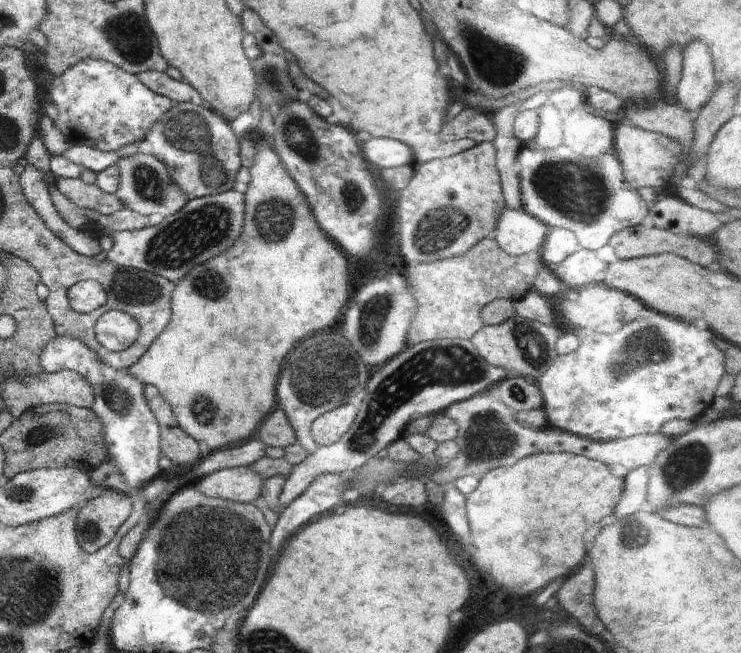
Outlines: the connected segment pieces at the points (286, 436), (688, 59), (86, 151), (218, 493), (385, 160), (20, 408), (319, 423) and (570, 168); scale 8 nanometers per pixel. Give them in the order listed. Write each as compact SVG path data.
M282 410L272 412L260 426L258 438L266 447L285 448L297 441L294 429Z
M696 38L683 48L682 76L676 84L676 100L686 110L696 110L714 92L714 68L708 46Z
M142 140L139 143L123 146L117 151L101 151L88 145L72 145L62 156L72 161L75 165L98 173L108 168L108 166L114 165L120 157L125 157L136 151L142 151L148 155L150 145L147 141Z
M234 467L207 474L194 486L205 497L246 504L260 496L265 480L263 476L248 467Z
M370 138L362 148L366 160L372 164L392 168L392 166L404 166L414 160L412 148L404 146L402 142L388 140L388 138Z
M62 369L55 373L44 371L26 378L8 375L3 382L1 397L7 407L7 411L14 420L25 410L33 409L40 404L50 404L53 402L68 403L75 407L88 409L93 405L93 386L80 373L69 369Z
M344 403L336 410L322 413L311 426L316 446L335 443L352 426L357 415L356 403Z
M564 144L549 151L538 150L538 148L536 150L522 148L518 153L517 162L520 192L522 192L520 207L548 226L572 230L578 236L578 244L582 248L594 251L604 246L612 234L642 224L644 218L648 215L649 208L639 195L638 190L630 188L625 181L614 144L596 158L584 158L584 155L580 156Z

